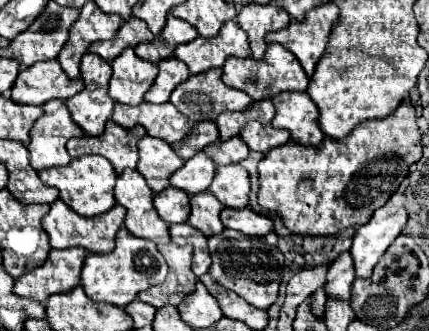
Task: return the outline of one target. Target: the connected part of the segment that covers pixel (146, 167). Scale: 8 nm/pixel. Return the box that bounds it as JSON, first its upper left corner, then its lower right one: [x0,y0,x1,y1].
[138,135,184,193]

